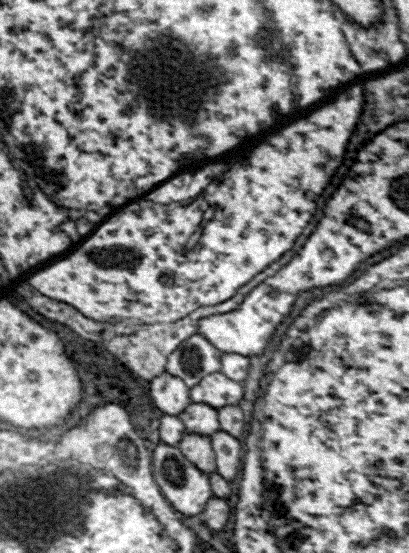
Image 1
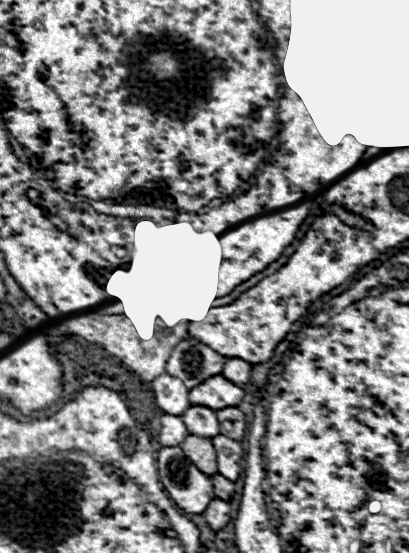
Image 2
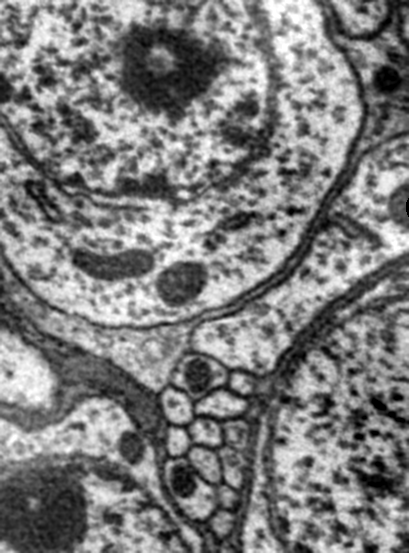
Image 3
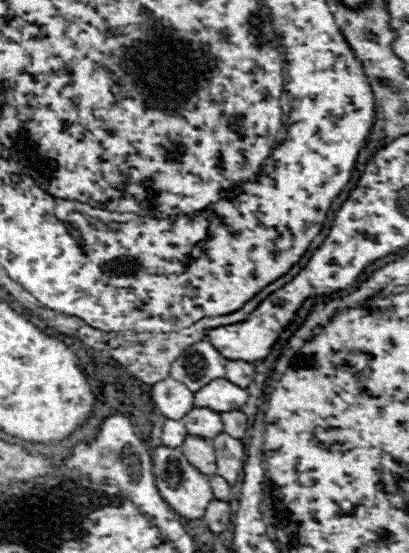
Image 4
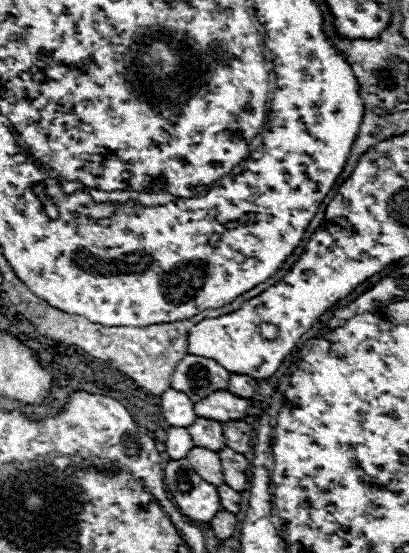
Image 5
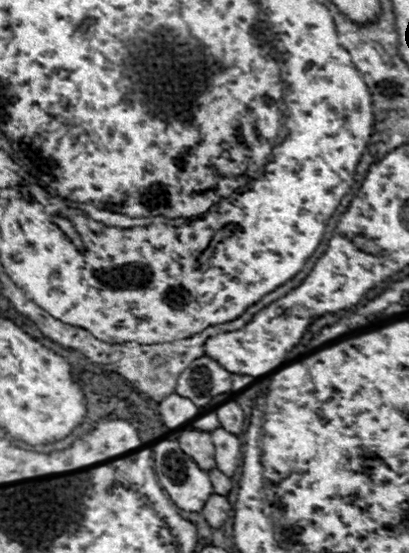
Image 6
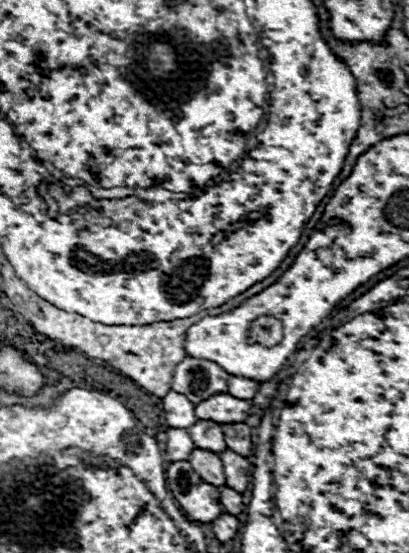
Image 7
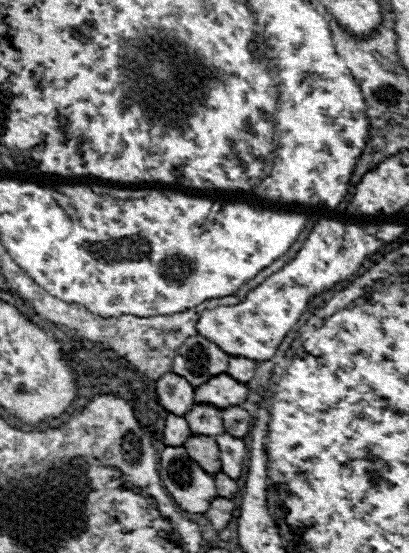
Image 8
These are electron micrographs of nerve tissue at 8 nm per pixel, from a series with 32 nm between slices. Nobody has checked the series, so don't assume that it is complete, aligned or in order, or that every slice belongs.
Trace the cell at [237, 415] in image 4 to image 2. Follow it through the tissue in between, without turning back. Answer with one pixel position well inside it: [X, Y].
[233, 422]

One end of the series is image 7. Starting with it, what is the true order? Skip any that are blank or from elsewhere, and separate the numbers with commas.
7, 5, 3, 2, 8, 6, 1, 4

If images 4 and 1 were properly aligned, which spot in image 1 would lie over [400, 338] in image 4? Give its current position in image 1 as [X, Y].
[396, 332]

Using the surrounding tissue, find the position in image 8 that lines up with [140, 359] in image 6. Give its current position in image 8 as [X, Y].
[136, 333]

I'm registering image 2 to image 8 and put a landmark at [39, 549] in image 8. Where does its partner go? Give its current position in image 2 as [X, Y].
[37, 547]

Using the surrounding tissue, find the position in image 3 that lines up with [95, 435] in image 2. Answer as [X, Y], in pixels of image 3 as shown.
[99, 444]

